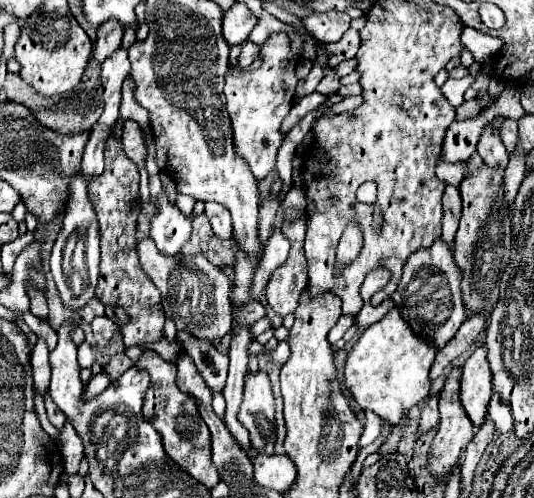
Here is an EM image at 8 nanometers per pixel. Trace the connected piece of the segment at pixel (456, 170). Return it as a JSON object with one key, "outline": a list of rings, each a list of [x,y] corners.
{"outline":[[[440,161],[436,165],[436,177],[442,179],[444,183],[448,183],[448,185],[454,185],[454,187],[460,185],[464,171],[466,171],[464,163],[444,163],[444,161]]]}

